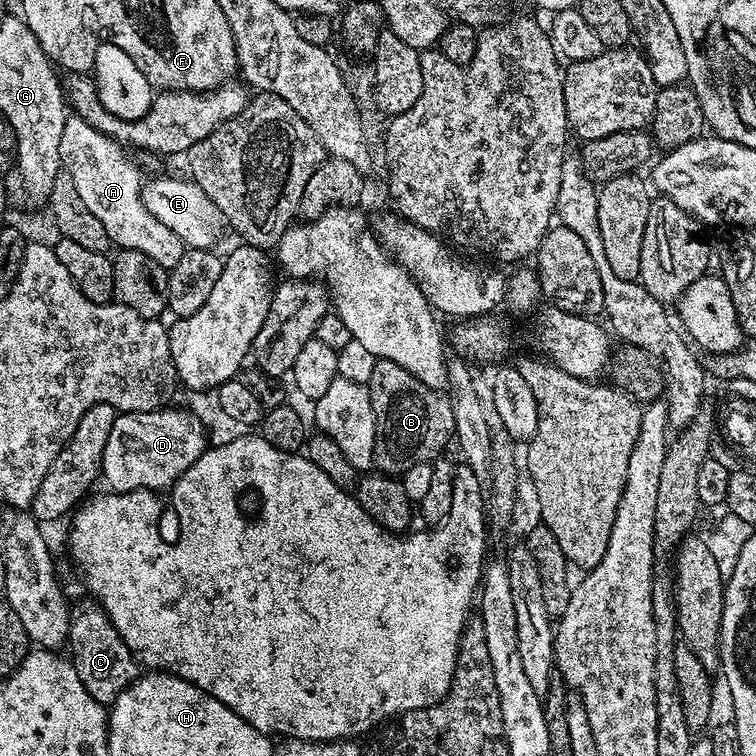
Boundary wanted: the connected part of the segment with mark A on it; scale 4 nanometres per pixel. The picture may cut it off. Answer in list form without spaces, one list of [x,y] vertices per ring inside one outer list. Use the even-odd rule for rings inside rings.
[[[69,115],[66,126],[62,126],[62,146],[58,146],[58,154],[63,171],[74,178],[74,186],[78,186],[82,202],[86,202],[94,218],[106,226],[106,234],[113,245],[117,249],[142,250],[142,254],[150,254],[154,262],[171,270],[182,258],[186,245],[182,238],[178,238],[178,234],[174,234],[174,230],[162,226],[162,222],[158,222],[158,218],[146,210],[140,172],[135,162],[123,156],[119,150],[117,141],[96,132],[94,126],[90,126],[90,122],[80,116]]]

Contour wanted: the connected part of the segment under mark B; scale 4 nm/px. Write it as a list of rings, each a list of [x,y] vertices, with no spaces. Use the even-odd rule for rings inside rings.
[[[377,359],[366,386],[376,419],[374,464],[385,476],[403,477],[410,466],[432,464],[441,459],[444,447],[454,440],[456,419],[452,400],[443,391],[422,383],[398,362]]]

